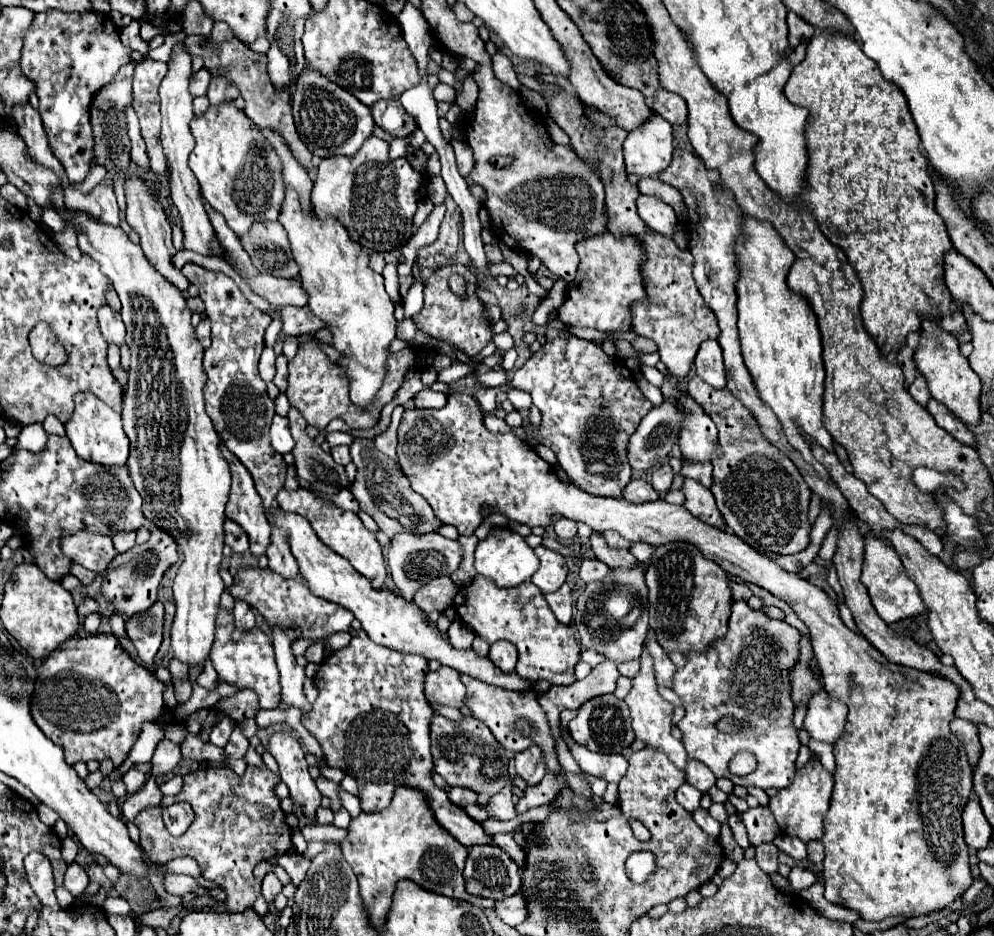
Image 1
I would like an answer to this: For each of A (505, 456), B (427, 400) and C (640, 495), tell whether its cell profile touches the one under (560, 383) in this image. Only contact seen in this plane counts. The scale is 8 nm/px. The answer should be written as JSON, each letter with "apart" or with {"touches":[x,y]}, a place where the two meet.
{"A":{"touches":[593,493]},"B":"apart","C":{"touches":[624,486]}}

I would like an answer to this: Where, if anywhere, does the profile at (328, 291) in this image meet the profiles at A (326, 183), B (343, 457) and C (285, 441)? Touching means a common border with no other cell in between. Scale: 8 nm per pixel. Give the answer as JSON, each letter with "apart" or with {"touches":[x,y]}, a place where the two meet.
{"A":{"touches":[344,227]},"B":"apart","C":"apart"}

